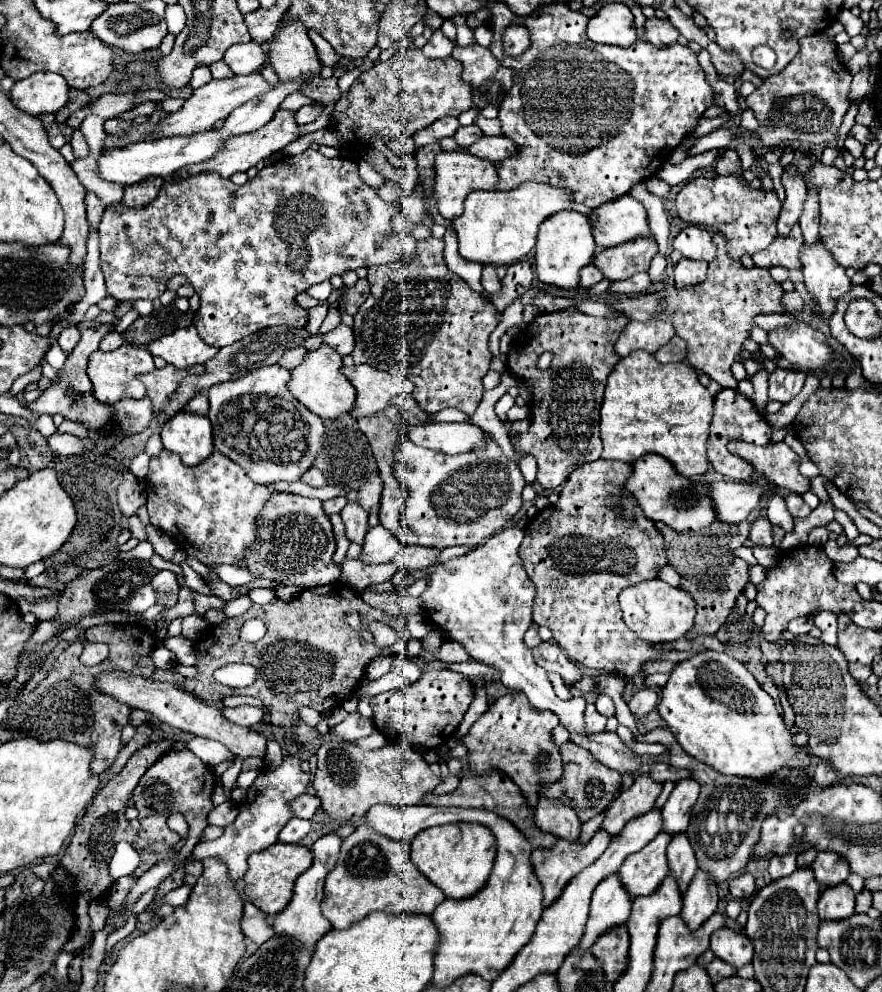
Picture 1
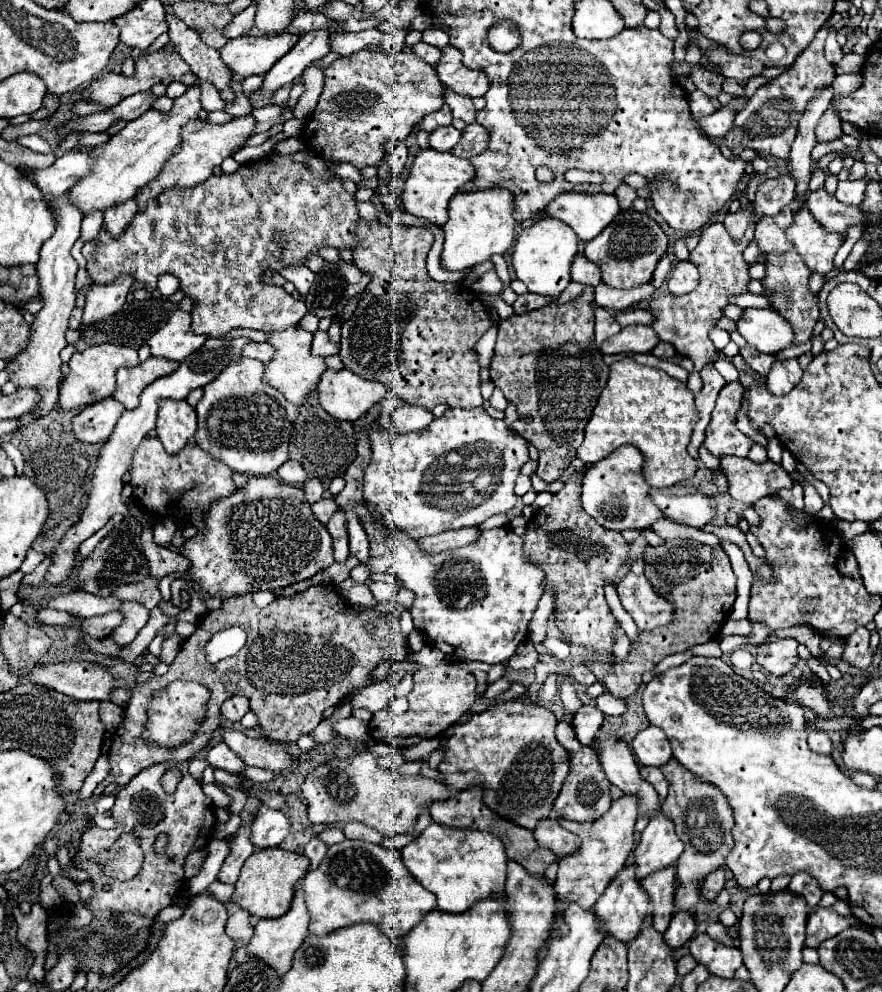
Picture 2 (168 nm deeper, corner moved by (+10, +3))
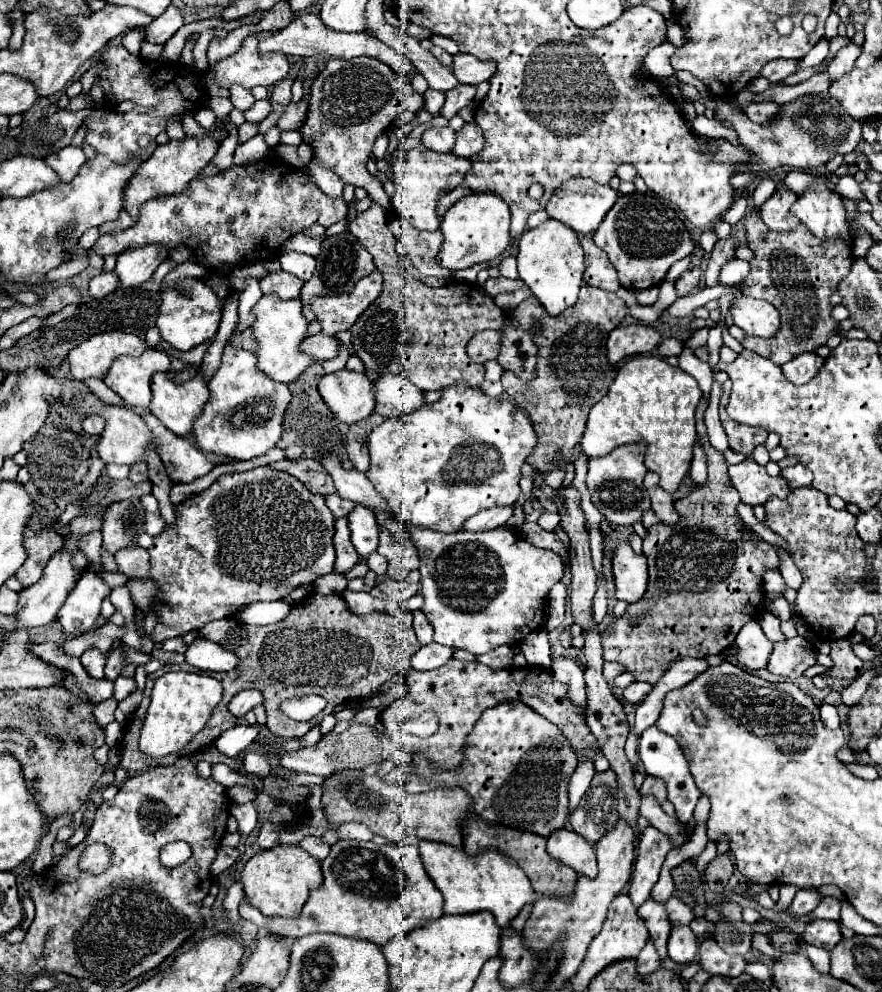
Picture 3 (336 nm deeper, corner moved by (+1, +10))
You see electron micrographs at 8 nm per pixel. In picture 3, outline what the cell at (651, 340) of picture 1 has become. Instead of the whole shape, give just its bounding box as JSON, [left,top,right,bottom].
[607,324,661,366]

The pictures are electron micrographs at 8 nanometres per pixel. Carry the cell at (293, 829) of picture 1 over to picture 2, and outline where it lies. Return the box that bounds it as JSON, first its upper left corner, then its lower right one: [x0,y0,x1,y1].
[252,805,290,849]

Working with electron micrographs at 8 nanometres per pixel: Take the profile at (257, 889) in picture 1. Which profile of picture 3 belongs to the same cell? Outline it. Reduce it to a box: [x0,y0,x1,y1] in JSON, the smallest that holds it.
[241,844,323,918]

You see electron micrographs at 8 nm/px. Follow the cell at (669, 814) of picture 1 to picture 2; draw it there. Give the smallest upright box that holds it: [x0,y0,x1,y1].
[634,809,682,879]

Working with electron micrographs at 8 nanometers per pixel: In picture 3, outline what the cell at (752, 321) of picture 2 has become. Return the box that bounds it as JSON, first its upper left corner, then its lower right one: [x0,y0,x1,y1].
[731,296,779,338]

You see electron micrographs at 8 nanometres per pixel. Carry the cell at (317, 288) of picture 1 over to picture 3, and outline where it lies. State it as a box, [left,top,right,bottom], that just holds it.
[279,252,315,282]

